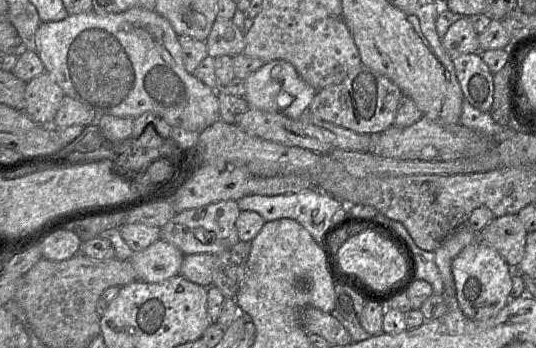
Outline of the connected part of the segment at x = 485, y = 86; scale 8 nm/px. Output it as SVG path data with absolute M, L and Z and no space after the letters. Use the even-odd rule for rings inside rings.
M481 53L453 56L453 64L465 100L482 112L490 112L494 93L493 74Z

